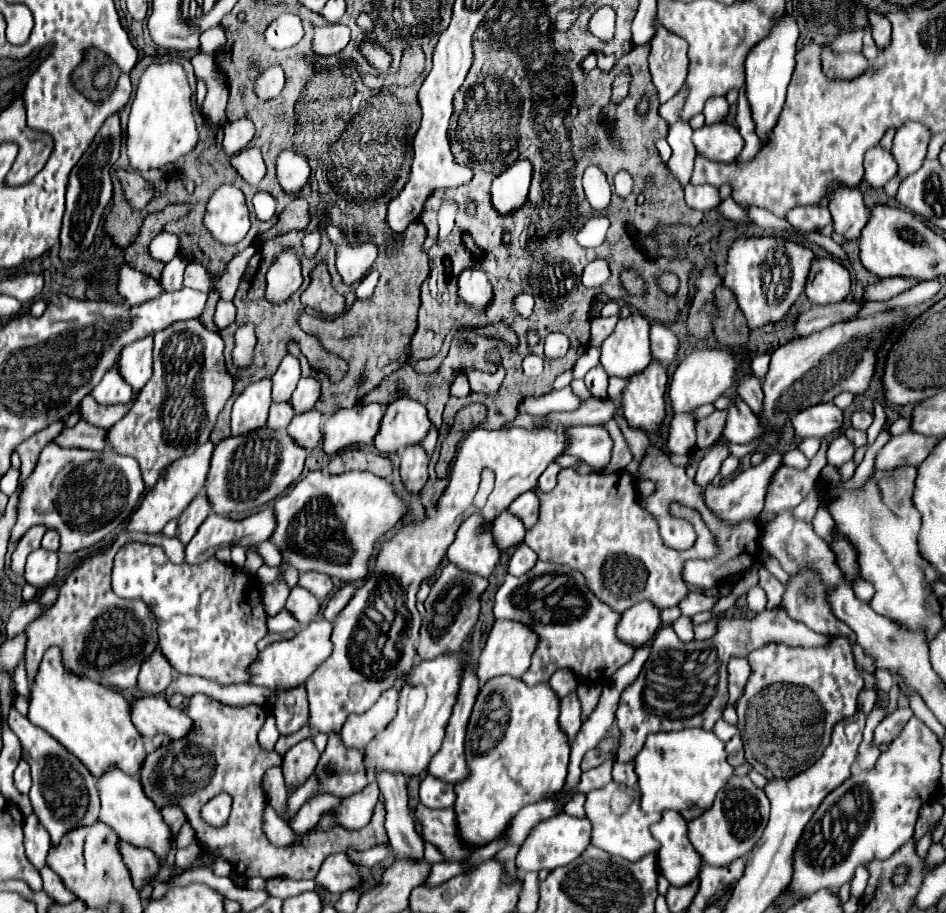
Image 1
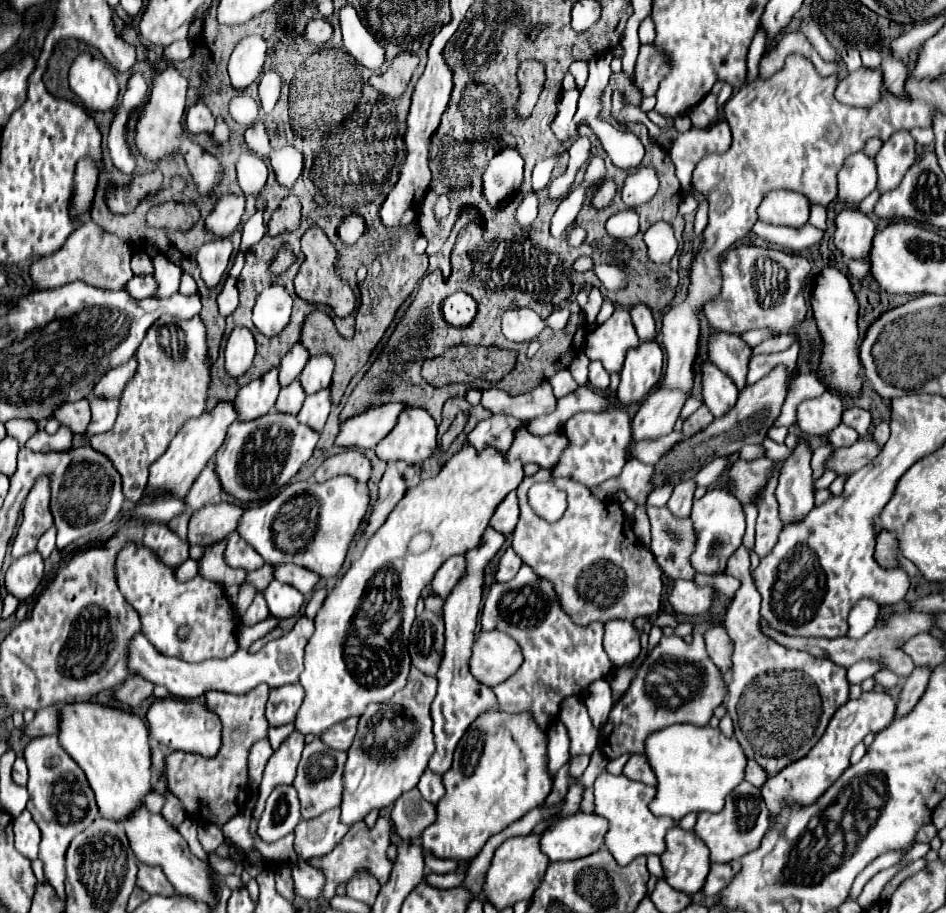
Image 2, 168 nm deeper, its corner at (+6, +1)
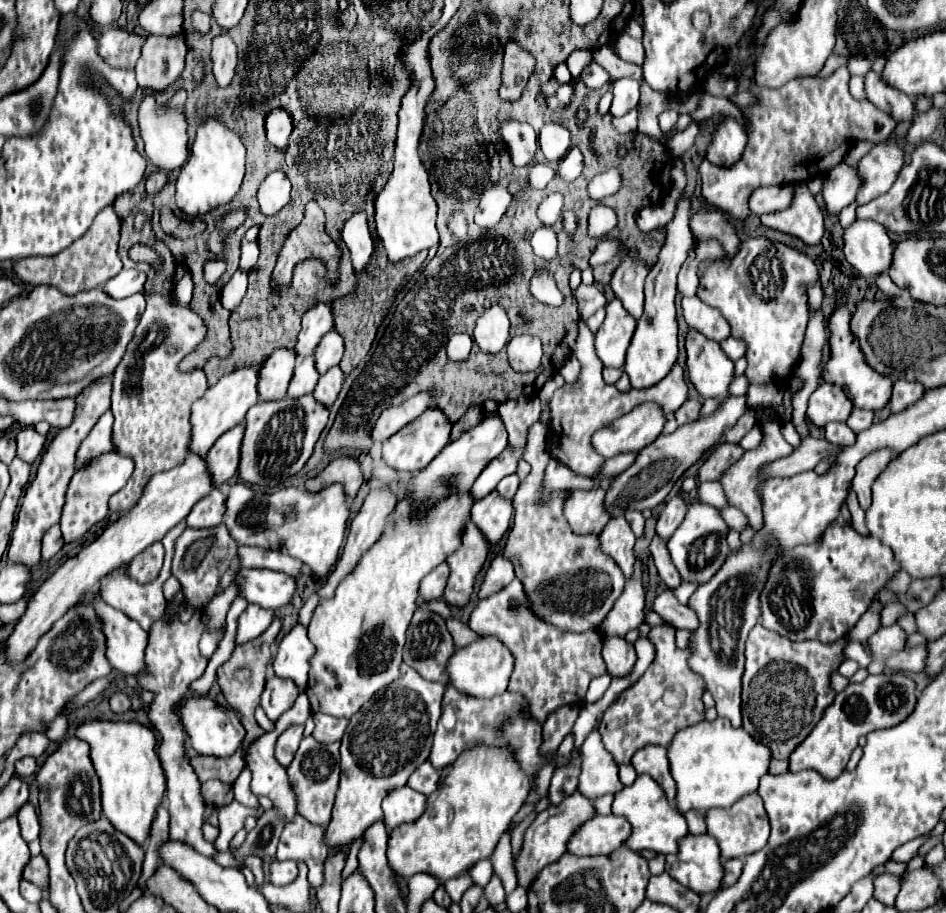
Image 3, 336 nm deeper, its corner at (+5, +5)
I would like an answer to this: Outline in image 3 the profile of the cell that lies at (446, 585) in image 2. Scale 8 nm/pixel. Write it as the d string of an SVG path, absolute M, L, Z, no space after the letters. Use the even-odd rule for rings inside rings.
M440 563L438 567L434 567L424 579L422 579L422 585L420 585L420 597L424 601L432 601L432 599L442 599L442 593L444 593L444 587L446 587L446 581L448 581L448 575L450 575L450 567L448 563Z

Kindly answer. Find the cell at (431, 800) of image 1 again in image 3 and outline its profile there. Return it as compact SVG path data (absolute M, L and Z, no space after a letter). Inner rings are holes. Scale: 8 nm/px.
M424 763L424 765L420 765L420 767L412 773L408 785L428 797L428 795L432 795L432 793L438 789L438 779L440 779L438 771L436 771L432 765Z

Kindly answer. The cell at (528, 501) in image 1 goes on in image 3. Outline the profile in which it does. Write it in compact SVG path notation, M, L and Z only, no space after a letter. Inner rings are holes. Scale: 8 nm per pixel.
M498 491L488 493L472 507L472 521L494 545L508 531L512 519L512 499L502 497Z

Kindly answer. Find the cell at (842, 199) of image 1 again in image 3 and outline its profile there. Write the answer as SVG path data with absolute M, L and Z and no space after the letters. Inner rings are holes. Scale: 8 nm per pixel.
M858 219L844 229L844 255L864 277L886 273L892 261L892 241L886 229L872 219Z

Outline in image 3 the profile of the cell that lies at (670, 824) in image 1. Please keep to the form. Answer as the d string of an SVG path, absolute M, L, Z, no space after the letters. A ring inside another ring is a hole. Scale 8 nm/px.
M706 833L682 837L678 853L666 855L666 873L698 895L718 891L722 885L722 863L716 839Z

